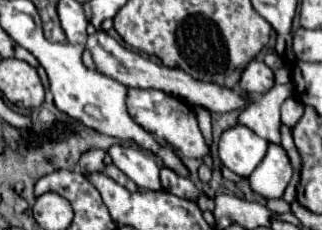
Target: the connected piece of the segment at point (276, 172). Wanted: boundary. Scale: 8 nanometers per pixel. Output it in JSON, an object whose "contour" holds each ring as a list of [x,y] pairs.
{"contour":[[[269,143],[267,155],[249,175],[249,183],[251,183],[251,189],[263,195],[265,199],[279,199],[291,175],[293,175],[293,167],[289,163],[285,149],[281,145]]]}

